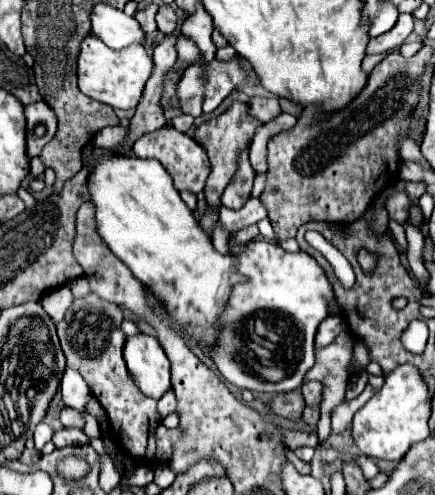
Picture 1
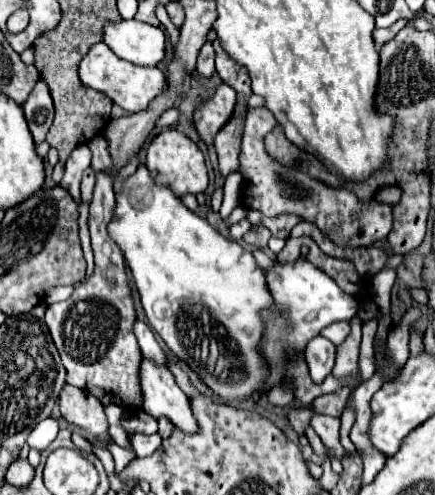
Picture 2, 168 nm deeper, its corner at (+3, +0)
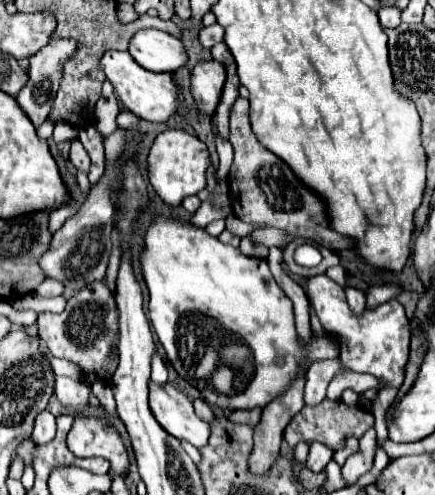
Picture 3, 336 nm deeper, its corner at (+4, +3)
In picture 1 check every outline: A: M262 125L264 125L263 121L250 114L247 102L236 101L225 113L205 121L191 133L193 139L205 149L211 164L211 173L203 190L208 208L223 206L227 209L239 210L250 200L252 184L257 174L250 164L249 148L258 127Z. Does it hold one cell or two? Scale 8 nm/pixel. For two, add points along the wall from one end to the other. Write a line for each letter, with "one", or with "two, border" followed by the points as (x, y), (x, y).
A: two, border (248, 150), (245, 149), (239, 155), (237, 169), (221, 193), (221, 205)

